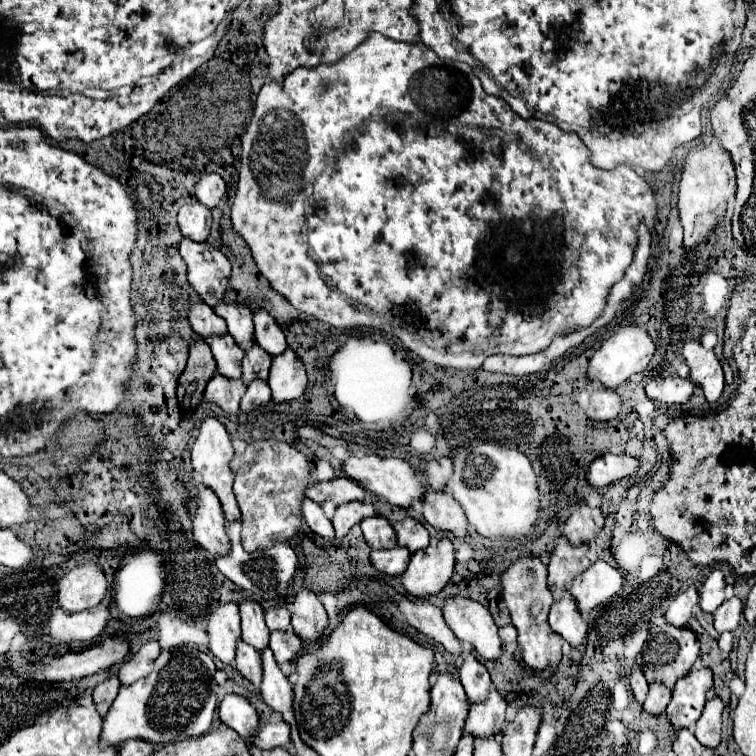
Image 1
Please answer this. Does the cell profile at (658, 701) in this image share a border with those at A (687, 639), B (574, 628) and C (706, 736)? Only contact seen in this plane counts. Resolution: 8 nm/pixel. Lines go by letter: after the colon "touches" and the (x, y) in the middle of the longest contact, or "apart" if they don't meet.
A: touches (662, 683)
B: apart
C: apart

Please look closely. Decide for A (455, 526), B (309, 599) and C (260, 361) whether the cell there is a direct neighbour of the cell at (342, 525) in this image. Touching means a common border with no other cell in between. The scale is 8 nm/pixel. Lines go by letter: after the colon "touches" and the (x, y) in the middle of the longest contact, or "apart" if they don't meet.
A: apart
B: apart
C: apart

